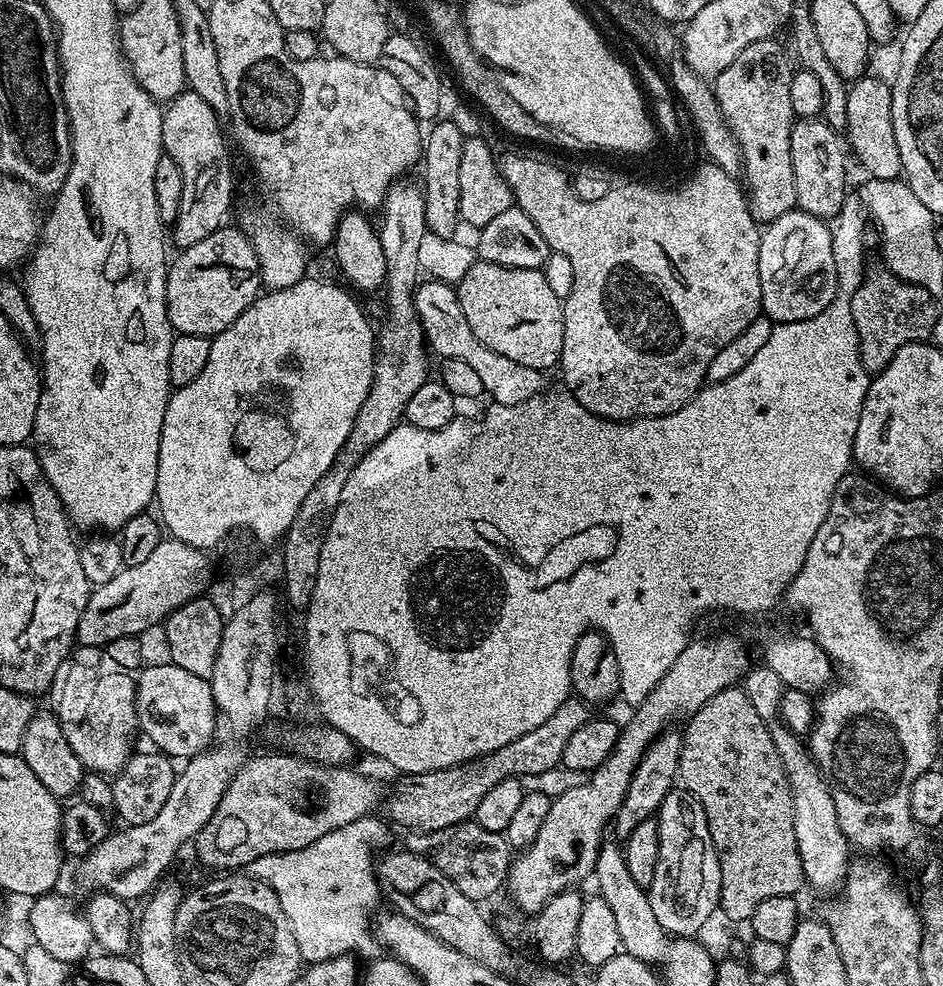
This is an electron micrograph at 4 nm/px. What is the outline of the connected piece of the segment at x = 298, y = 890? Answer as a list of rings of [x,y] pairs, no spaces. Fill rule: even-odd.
[[[374,816],[356,819],[347,826],[323,835],[318,842],[311,843],[302,850],[266,855],[247,866],[249,875],[267,882],[278,894],[279,904],[290,922],[299,954],[305,963],[313,964],[351,954],[372,960],[381,953],[381,945],[371,934],[370,924],[368,928],[368,910],[374,909],[382,898],[375,874],[374,856],[372,860],[371,844],[382,846],[388,840],[387,828],[376,819]]]

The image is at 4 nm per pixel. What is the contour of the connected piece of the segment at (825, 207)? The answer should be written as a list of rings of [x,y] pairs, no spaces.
[[[797,119],[793,123],[790,158],[793,163],[795,200],[799,211],[812,213],[820,219],[835,219],[848,198],[843,151],[845,152],[845,149],[839,135],[823,119]]]

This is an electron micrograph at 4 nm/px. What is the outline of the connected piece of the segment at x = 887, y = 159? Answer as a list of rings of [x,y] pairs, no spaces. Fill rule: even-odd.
[[[865,74],[853,81],[851,81],[850,87],[848,89],[848,97],[846,98],[846,137],[848,136],[848,142],[846,138],[847,147],[850,149],[852,147],[852,152],[856,155],[856,160],[861,164],[862,167],[868,171],[867,175],[873,180],[899,180],[901,179],[904,167],[902,166],[902,154],[898,154],[898,142],[894,139],[894,122],[892,121],[892,85],[886,79],[879,80],[876,76],[871,76],[871,74]]]

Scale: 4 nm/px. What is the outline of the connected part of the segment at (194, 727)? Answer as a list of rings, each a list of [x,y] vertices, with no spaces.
[[[171,662],[164,664],[149,663],[135,677],[137,722],[139,731],[153,740],[155,747],[169,758],[184,756],[191,758],[213,747],[216,736],[218,713],[212,685],[198,678],[198,674],[189,674],[182,666]]]

